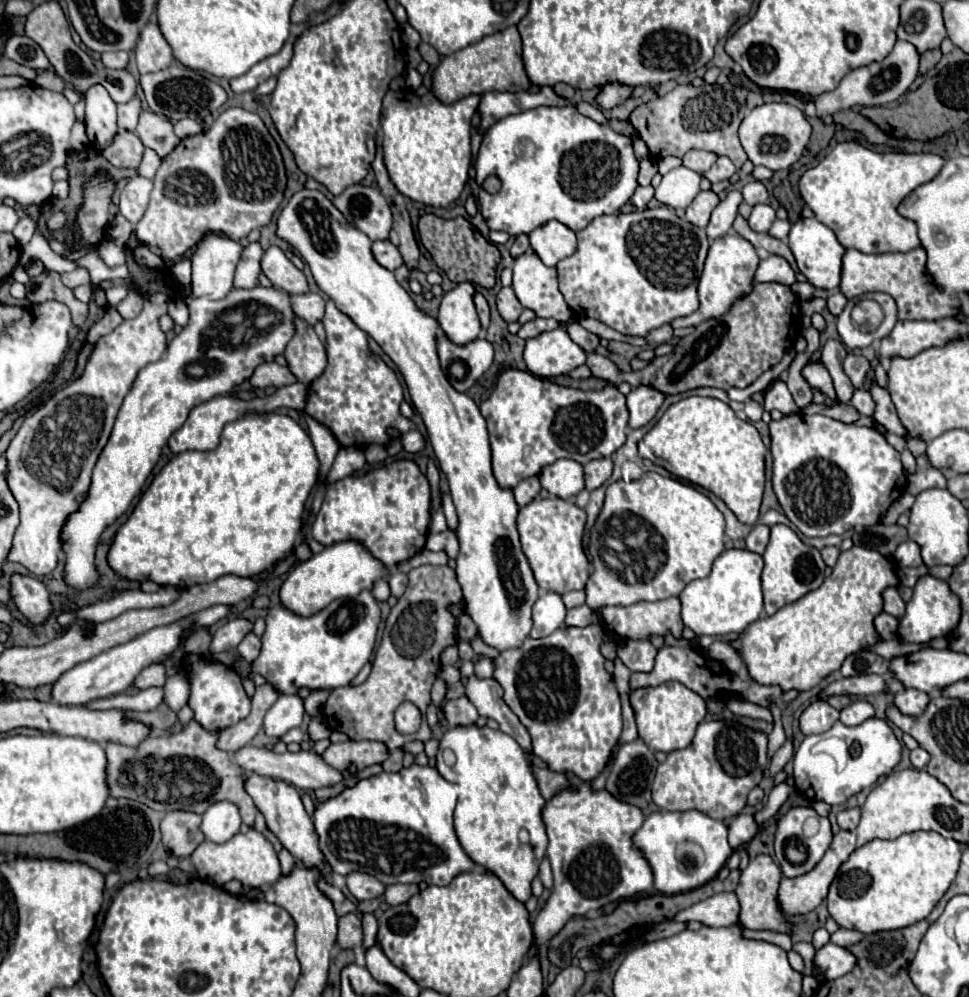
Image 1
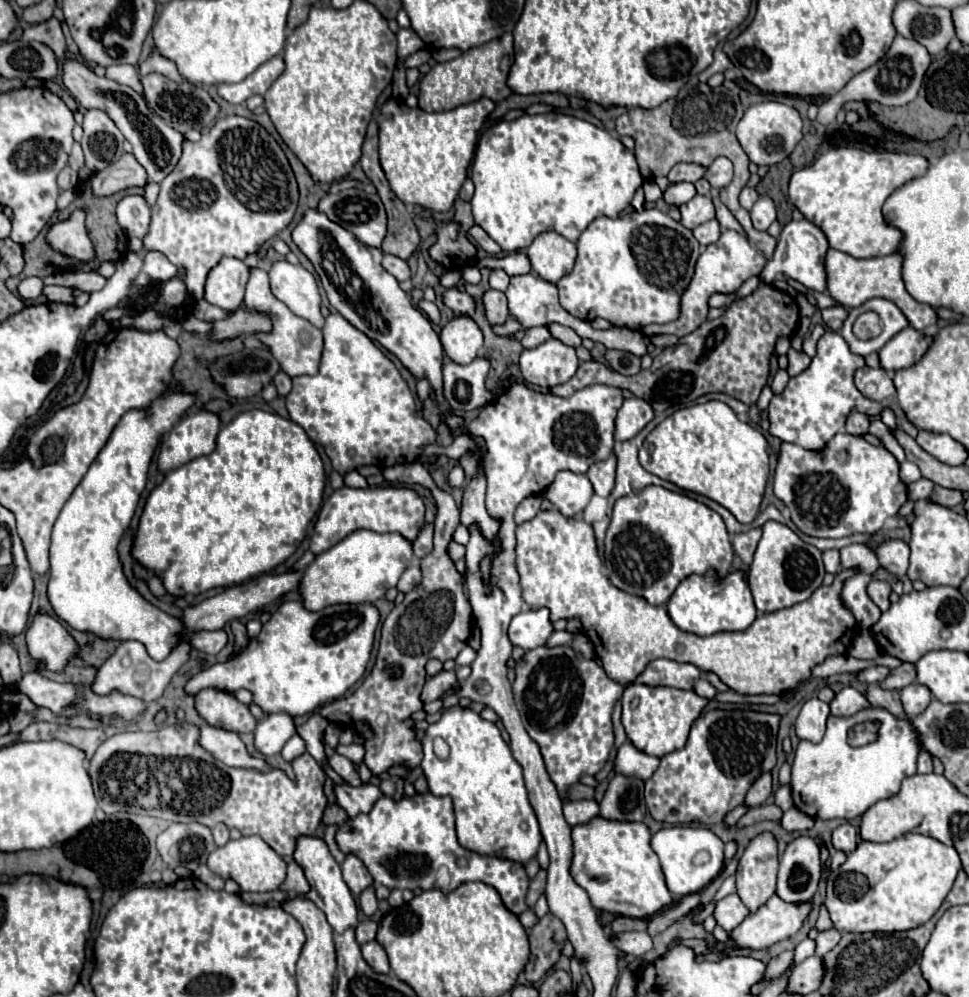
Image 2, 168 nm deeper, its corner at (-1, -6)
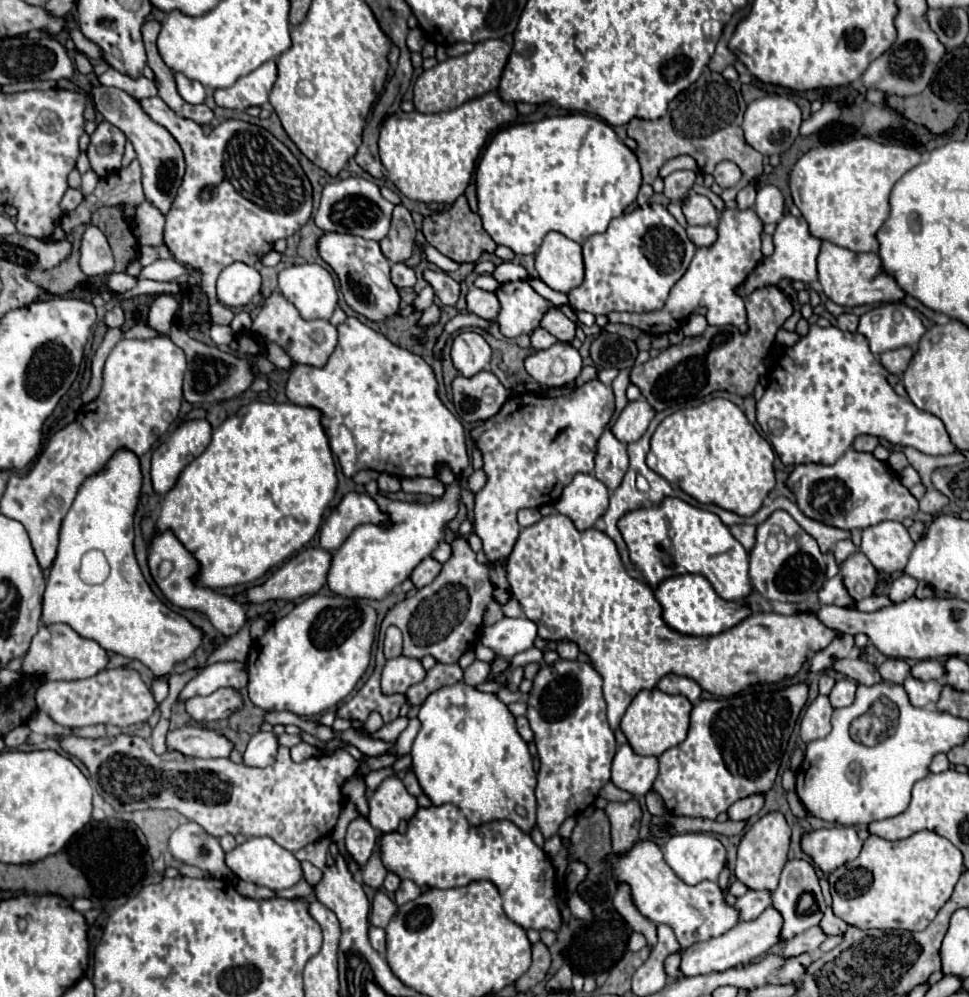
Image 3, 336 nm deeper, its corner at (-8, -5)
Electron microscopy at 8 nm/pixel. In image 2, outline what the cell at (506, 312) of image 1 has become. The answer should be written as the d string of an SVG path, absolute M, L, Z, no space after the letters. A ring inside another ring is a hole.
M486 290L482 296L486 318L490 324L502 324L508 318L508 306L506 296L498 290Z

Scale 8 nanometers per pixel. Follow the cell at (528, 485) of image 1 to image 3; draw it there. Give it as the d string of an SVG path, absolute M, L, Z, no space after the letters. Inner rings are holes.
M521 509L517 519L519 519L521 527L529 527L541 519L541 513L539 513L539 509Z

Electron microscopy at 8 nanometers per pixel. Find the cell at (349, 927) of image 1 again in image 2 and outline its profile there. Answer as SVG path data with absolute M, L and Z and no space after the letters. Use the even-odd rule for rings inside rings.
M368 918L368 920L362 920L358 924L358 930L356 930L356 938L358 938L358 944L364 944L364 942L370 942L376 938L376 930L378 930L378 924Z

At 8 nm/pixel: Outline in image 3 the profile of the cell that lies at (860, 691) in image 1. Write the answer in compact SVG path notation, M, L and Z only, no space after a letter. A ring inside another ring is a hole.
M925 659L925 661L919 661L911 667L911 675L921 679L921 681L929 681L929 679L935 679L935 681L941 681L943 683L943 675L945 675L945 667L941 661L937 659Z

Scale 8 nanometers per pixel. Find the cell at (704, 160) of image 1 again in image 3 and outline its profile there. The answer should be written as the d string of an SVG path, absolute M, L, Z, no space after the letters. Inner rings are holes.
M675 171L665 177L665 195L671 201L681 201L693 187L697 179L697 171Z

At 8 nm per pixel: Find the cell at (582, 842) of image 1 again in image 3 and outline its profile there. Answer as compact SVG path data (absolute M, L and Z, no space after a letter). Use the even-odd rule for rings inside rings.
M639 839L627 853L609 853L605 857L611 865L611 875L615 883L627 883L631 887L633 905L637 905L639 913L653 923L665 923L675 931L675 937L681 945L677 953L671 953L665 959L665 973L669 979L681 977L681 957L683 951L689 949L697 941L705 941L711 937L719 937L727 933L737 921L739 913L723 901L721 889L713 881L703 881L699 885L685 885L665 863L661 849L647 839Z

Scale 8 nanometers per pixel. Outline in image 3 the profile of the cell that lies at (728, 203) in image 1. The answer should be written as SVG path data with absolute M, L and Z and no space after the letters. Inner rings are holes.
M711 225L687 227L687 235L697 247L709 247L709 245L713 245L713 241L717 241L717 229Z

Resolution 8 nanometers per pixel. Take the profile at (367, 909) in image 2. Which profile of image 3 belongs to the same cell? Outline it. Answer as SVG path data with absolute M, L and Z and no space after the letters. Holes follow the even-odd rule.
M375 851L373 857L369 859L369 863L363 867L361 879L363 879L365 885L369 885L369 887L373 887L373 889L381 889L381 887L383 887L383 881L385 881L385 875L387 875L387 871L385 871L385 867L381 865L379 853Z

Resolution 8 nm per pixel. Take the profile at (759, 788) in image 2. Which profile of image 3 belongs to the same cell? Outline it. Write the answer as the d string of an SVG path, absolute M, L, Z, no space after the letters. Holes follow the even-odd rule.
M755 793L755 795L749 795L737 803L733 803L727 811L729 819L733 821L741 821L741 819L751 819L755 813L759 813L765 805L765 795L763 793Z

